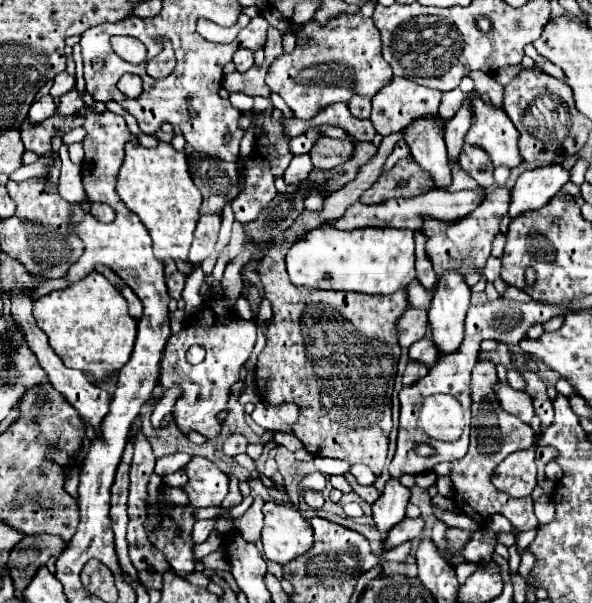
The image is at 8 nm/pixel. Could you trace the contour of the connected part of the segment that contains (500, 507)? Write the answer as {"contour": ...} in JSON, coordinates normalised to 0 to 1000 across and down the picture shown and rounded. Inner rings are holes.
{"contour":[[[813,594],[802,610],[799,610],[799,620],[796,620],[796,740],[792,740],[792,750],[785,760],[779,760],[775,766],[762,766],[762,799],[765,799],[765,809],[769,809],[769,836],[775,846],[789,849],[796,859],[802,859],[806,866],[819,862],[826,852],[850,852],[853,859],[863,862],[863,869],[877,879],[900,879],[910,872],[904,852],[900,852],[900,829],[897,823],[890,826],[863,826],[860,819],[840,813],[833,803],[829,803],[829,786],[836,779],[836,773],[853,760],[860,756],[863,750],[870,746],[887,746],[900,736],[900,710],[887,700],[880,700],[877,693],[870,693],[867,687],[856,687],[846,673],[843,673],[843,663],[836,663],[836,633],[843,633],[840,627],[840,617],[836,617],[836,604],[829,597],[819,597]]]}

